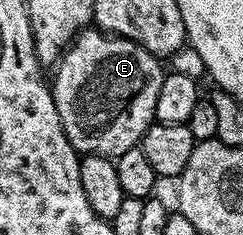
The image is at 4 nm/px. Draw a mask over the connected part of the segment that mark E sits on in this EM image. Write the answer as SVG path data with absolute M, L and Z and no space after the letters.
M88 27L75 38L73 44L54 66L55 81L50 82L51 94L61 115L61 123L69 143L80 155L101 155L112 159L125 155L125 151L136 148L142 142L145 131L155 121L157 95L165 76L165 65L145 47L124 37L104 33Z

